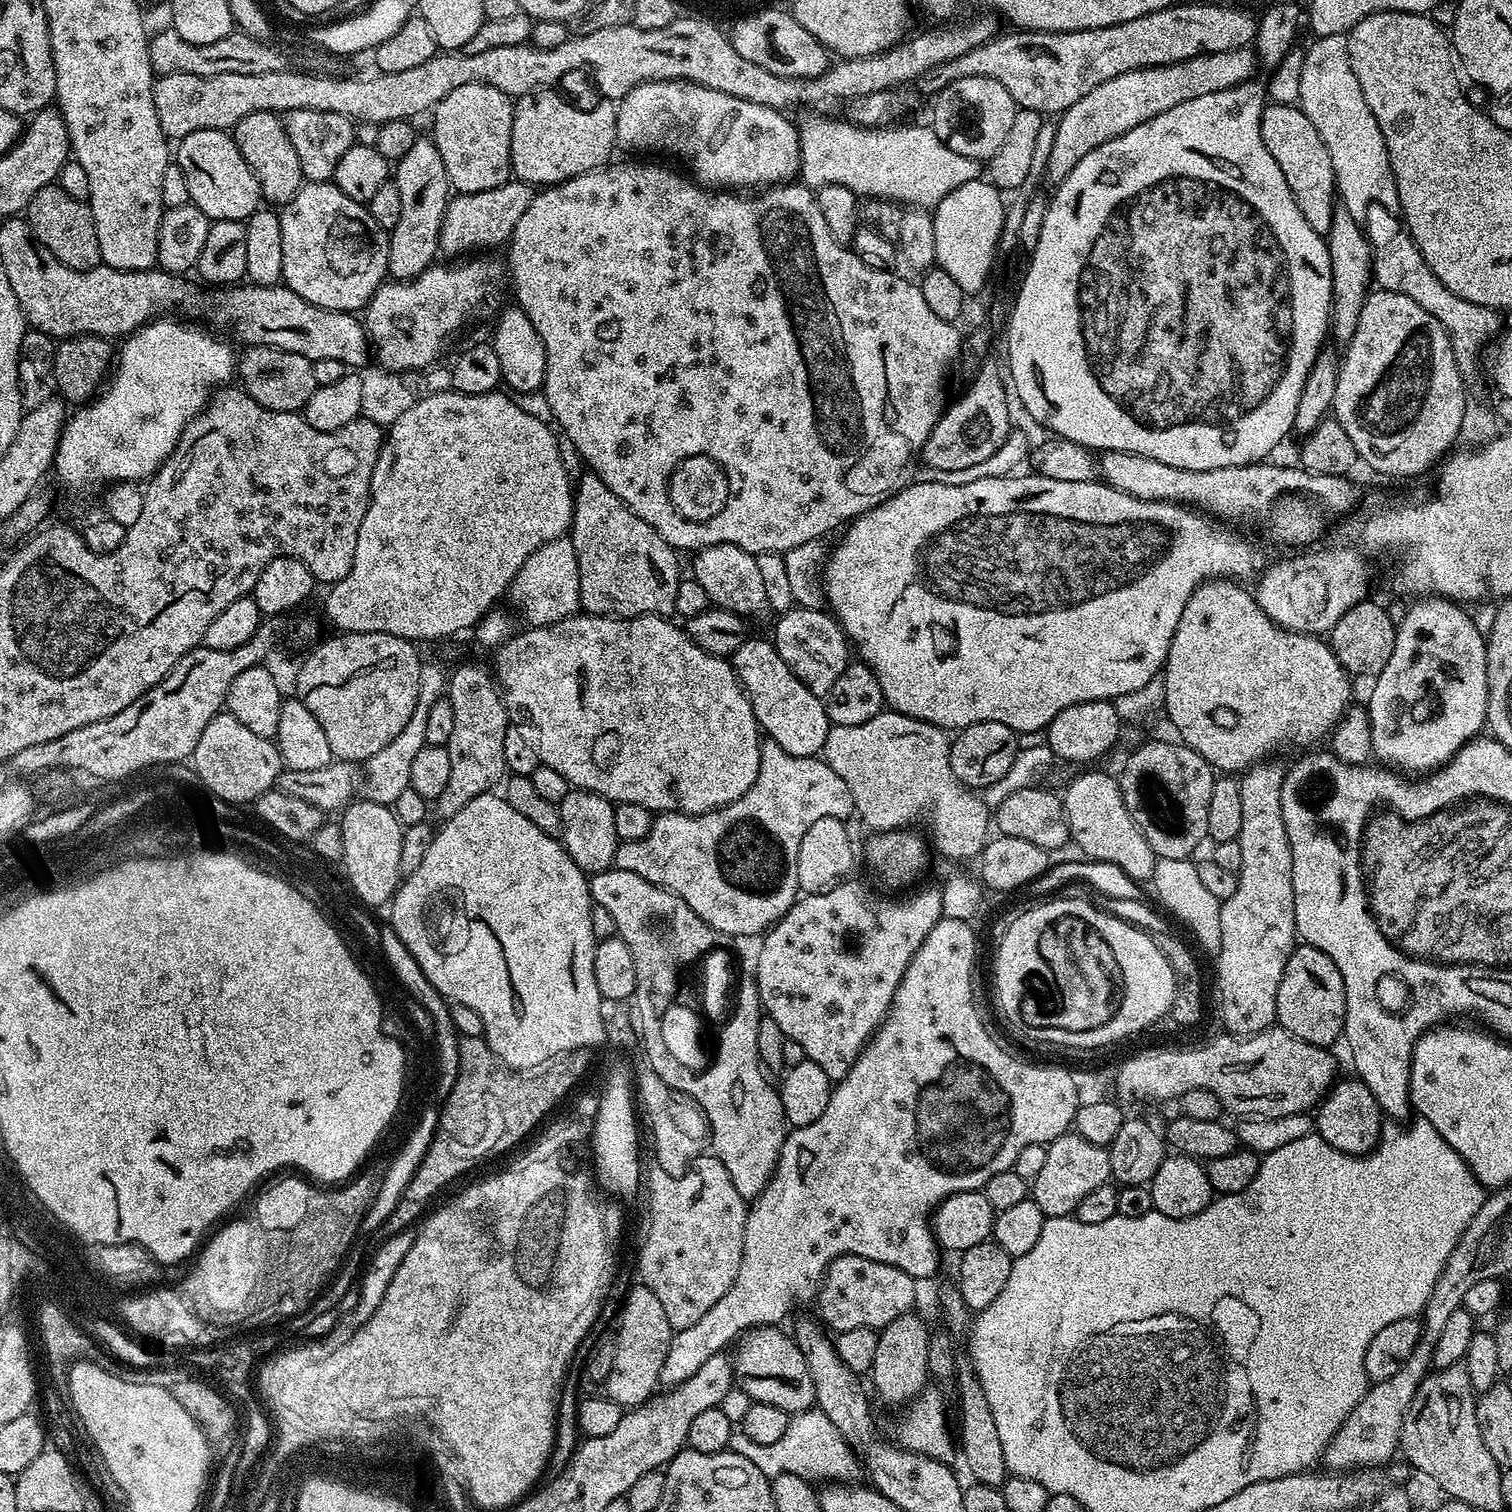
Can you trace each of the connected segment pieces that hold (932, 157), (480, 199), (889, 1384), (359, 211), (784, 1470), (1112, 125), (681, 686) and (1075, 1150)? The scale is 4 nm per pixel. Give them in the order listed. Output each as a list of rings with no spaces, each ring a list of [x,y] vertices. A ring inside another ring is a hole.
[[[812,116],[803,125],[799,125],[800,133],[800,170],[799,179],[810,189],[825,188],[826,186],[846,186],[846,190],[853,192],[858,198],[875,198],[878,200],[895,200],[904,206],[913,208],[935,209],[938,202],[942,202],[942,198],[946,198],[946,194],[950,194],[950,190],[954,190],[958,186],[962,186],[971,180],[979,180],[982,176],[981,161],[974,158],[966,158],[966,154],[954,154],[954,150],[950,150],[950,146],[946,146],[946,142],[942,138],[938,138],[938,134],[931,126],[919,128],[918,125],[912,124],[909,128],[896,128],[897,126],[881,126],[879,128],[861,128],[857,124],[847,122],[845,119],[830,120],[824,116]]]
[[[510,178],[494,190],[482,190],[478,194],[461,192],[453,195],[446,206],[446,214],[440,227],[440,252],[448,258],[460,258],[465,254],[476,254],[479,248],[496,248],[507,245],[512,238],[518,218],[526,214],[534,195],[533,185],[523,180]]]
[[[915,1311],[902,1314],[894,1318],[878,1332],[878,1350],[874,1354],[871,1387],[888,1404],[905,1405],[911,1402],[924,1391],[930,1380],[928,1371],[928,1338],[930,1327],[922,1317],[916,1316]]]
[[[308,182],[279,213],[282,226],[283,283],[294,294],[326,310],[359,313],[367,308],[372,295],[388,276],[388,232],[368,213],[367,207],[354,198],[346,198],[335,182]]]
[[[815,1406],[807,1412],[795,1413],[789,1419],[782,1438],[770,1446],[762,1446],[733,1434],[728,1448],[742,1454],[742,1458],[750,1458],[750,1462],[754,1462],[754,1466],[758,1466],[758,1470],[762,1470],[762,1474],[769,1478],[778,1474],[798,1474],[809,1482],[852,1482],[862,1472],[862,1465],[852,1447],[834,1428],[830,1418],[826,1418],[826,1414],[822,1414]]]
[[[1251,47],[1203,52],[1189,60],[1167,64],[1165,68],[1130,70],[1126,74],[1118,74],[1118,78],[1110,78],[1110,82],[1102,82],[1102,86],[1094,86],[1090,94],[1082,94],[1074,106],[1059,113],[1055,121],[1057,133],[1044,180],[1052,186],[1061,184],[1068,171],[1079,160],[1086,158],[1090,150],[1102,146],[1102,142],[1110,142],[1110,138],[1118,138],[1126,134],[1126,130],[1134,130],[1134,126],[1142,126],[1142,122],[1150,122],[1150,118],[1158,118],[1158,114],[1174,110],[1174,106],[1182,106],[1182,102],[1190,102],[1190,98],[1218,94],[1218,90],[1244,84],[1257,75],[1256,64],[1258,57]]]
[[[577,614],[549,624],[546,628],[528,626],[523,629],[525,632],[517,631],[506,643],[495,649],[494,679],[504,697],[504,709],[509,717],[513,721],[536,727],[535,739],[538,741],[541,761],[558,770],[558,774],[562,774],[562,778],[566,778],[573,789],[596,792],[616,804],[634,802],[638,806],[646,806],[646,810],[654,814],[684,812],[688,816],[700,816],[703,812],[713,812],[715,808],[742,798],[742,794],[746,794],[746,790],[754,786],[754,778],[758,778],[760,765],[762,733],[760,723],[754,718],[748,695],[731,663],[723,656],[707,653],[692,641],[680,624],[671,624],[672,622],[663,616],[617,618]]]
[[[1075,1130],[1053,1140],[1046,1147],[1046,1162],[1042,1171],[1030,1181],[1030,1198],[1042,1210],[1045,1218],[1049,1216],[1072,1216],[1078,1202],[1086,1198],[1103,1184],[1109,1183],[1112,1174],[1108,1148],[1102,1144],[1086,1142]]]

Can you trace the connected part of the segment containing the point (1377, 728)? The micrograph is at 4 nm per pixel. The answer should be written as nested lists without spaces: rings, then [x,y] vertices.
[[[1430,596],[1417,599],[1415,603],[1404,617],[1399,617],[1394,654],[1390,654],[1386,670],[1371,681],[1372,693],[1366,707],[1372,739],[1371,755],[1381,765],[1401,773],[1427,774],[1448,763],[1463,744],[1475,740],[1485,727],[1488,718],[1486,638],[1478,632],[1471,615],[1467,611],[1464,613],[1457,601]]]

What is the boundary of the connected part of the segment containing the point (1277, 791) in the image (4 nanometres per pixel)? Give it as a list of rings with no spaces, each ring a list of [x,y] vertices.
[[[1268,758],[1257,762],[1239,777],[1242,790],[1242,830],[1240,831],[1240,845],[1242,846],[1242,866],[1236,877],[1236,889],[1230,898],[1226,898],[1220,905],[1220,925],[1222,926],[1222,942],[1219,952],[1215,953],[1216,960],[1216,992],[1220,995],[1220,1016],[1229,1033],[1238,1036],[1253,1036],[1276,1024],[1276,1003],[1278,1002],[1278,982],[1282,982],[1282,970],[1286,970],[1286,962],[1290,958],[1292,949],[1298,943],[1296,935],[1296,919],[1294,918],[1294,882],[1292,881],[1292,847],[1290,838],[1286,838],[1286,822],[1282,822],[1282,782],[1284,781],[1285,765],[1280,765],[1276,758]]]

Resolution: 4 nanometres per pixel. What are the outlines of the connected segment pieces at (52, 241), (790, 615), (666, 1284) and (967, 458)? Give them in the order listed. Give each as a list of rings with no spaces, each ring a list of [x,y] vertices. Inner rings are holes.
[[[53,182],[42,186],[34,198],[30,198],[26,209],[26,219],[32,225],[32,233],[38,243],[58,262],[74,270],[90,270],[101,267],[100,247],[98,246],[98,230],[94,226],[92,210],[85,201],[70,198],[66,190],[62,190],[59,183]]]
[[[792,606],[789,612],[782,613],[776,624],[774,643],[778,654],[782,654],[782,662],[786,662],[797,678],[821,698],[827,694],[830,686],[834,686],[838,674],[842,674],[842,670],[846,670],[850,663],[848,637],[836,617],[820,608]]]
[[[703,1154],[697,1157],[681,1177],[671,1177],[670,1174],[653,1170],[649,1176],[647,1173],[646,1188],[647,1184],[648,1229],[644,1232],[640,1253],[636,1256],[636,1268],[640,1271],[638,1280],[650,1290],[654,1290],[658,1302],[662,1302],[662,1310],[666,1310],[666,1319],[670,1322],[673,1332],[681,1332],[686,1330],[686,1326],[694,1326],[694,1322],[698,1322],[698,1318],[702,1318],[702,1314],[706,1314],[706,1310],[710,1310],[710,1306],[714,1306],[714,1302],[718,1302],[718,1298],[722,1298],[722,1294],[726,1294],[726,1290],[730,1290],[730,1286],[734,1286],[734,1278],[738,1274],[738,1262],[742,1262],[742,1238],[749,1205],[742,1198],[742,1194],[738,1194],[738,1190],[734,1190],[734,1182],[730,1182],[730,1174],[726,1170],[726,1166],[722,1166],[722,1162],[714,1154]]]
[[[980,372],[972,380],[972,385],[968,388],[965,396],[960,396],[956,401],[949,403],[940,415],[940,420],[930,430],[930,438],[926,438],[922,449],[925,465],[928,468],[938,470],[966,470],[966,466],[978,466],[978,462],[986,462],[990,454],[998,451],[998,446],[1006,442],[1008,433],[1013,431],[1014,424],[1008,417],[1008,404],[1004,401],[1004,384],[1000,381],[1000,376],[996,372]]]

